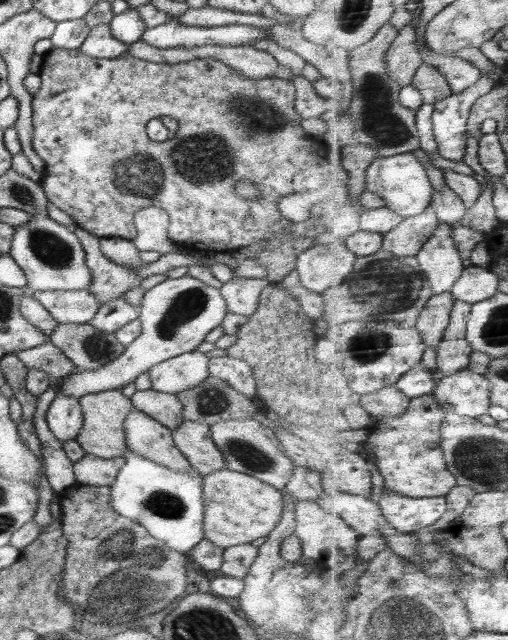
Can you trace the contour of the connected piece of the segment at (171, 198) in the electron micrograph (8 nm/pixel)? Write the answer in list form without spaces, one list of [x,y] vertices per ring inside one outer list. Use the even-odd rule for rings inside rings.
[[[53,47],[49,52],[42,56],[43,64],[39,72],[41,84],[39,90],[33,95],[32,101],[32,123],[34,126],[34,138],[32,140],[35,152],[45,161],[45,172],[43,172],[43,180],[41,187],[47,195],[47,200],[52,203],[57,209],[65,212],[72,220],[90,234],[101,238],[123,238],[124,240],[133,241],[136,238],[137,232],[134,226],[134,217],[139,210],[155,206],[163,210],[169,218],[168,236],[171,241],[179,246],[183,246],[192,252],[203,251],[211,256],[221,256],[229,254],[236,249],[251,247],[254,243],[264,241],[266,246],[256,254],[256,259],[261,262],[267,272],[266,280],[269,283],[281,283],[292,271],[296,271],[296,261],[301,252],[308,250],[314,245],[314,238],[306,238],[305,236],[296,236],[290,234],[290,229],[294,223],[287,218],[283,218],[283,214],[279,212],[277,202],[283,196],[291,196],[295,192],[303,192],[305,188],[301,186],[303,182],[299,182],[303,176],[299,176],[301,166],[309,166],[317,160],[332,160],[336,162],[336,139],[316,139],[308,135],[299,126],[299,113],[295,110],[293,104],[296,98],[296,86],[292,79],[281,79],[278,77],[267,77],[261,80],[255,80],[251,77],[245,77],[241,73],[237,73],[233,67],[227,66],[223,61],[215,57],[207,57],[204,59],[193,59],[189,62],[181,62],[179,64],[163,64],[157,62],[143,62],[143,60],[135,60],[129,50],[123,52],[123,55],[117,58],[93,58],[83,54],[80,49],[67,50],[64,48]],[[161,116],[173,116],[179,122],[179,132],[175,140],[167,139],[163,142],[155,142],[148,137],[147,122],[151,119],[159,119]],[[241,178],[251,178],[255,184],[261,186],[261,190],[267,190],[267,196],[263,196],[263,204],[243,204],[243,200],[239,196],[235,196],[233,192],[233,184]]]

